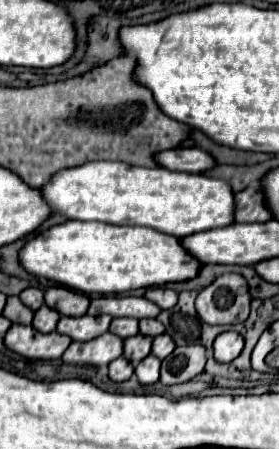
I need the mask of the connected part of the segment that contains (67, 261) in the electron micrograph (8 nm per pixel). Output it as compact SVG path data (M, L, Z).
M66 221L54 225L30 239L18 251L18 259L36 277L56 281L80 293L100 295L186 281L200 269L200 263L172 235L162 235L148 227L118 227L100 221Z

